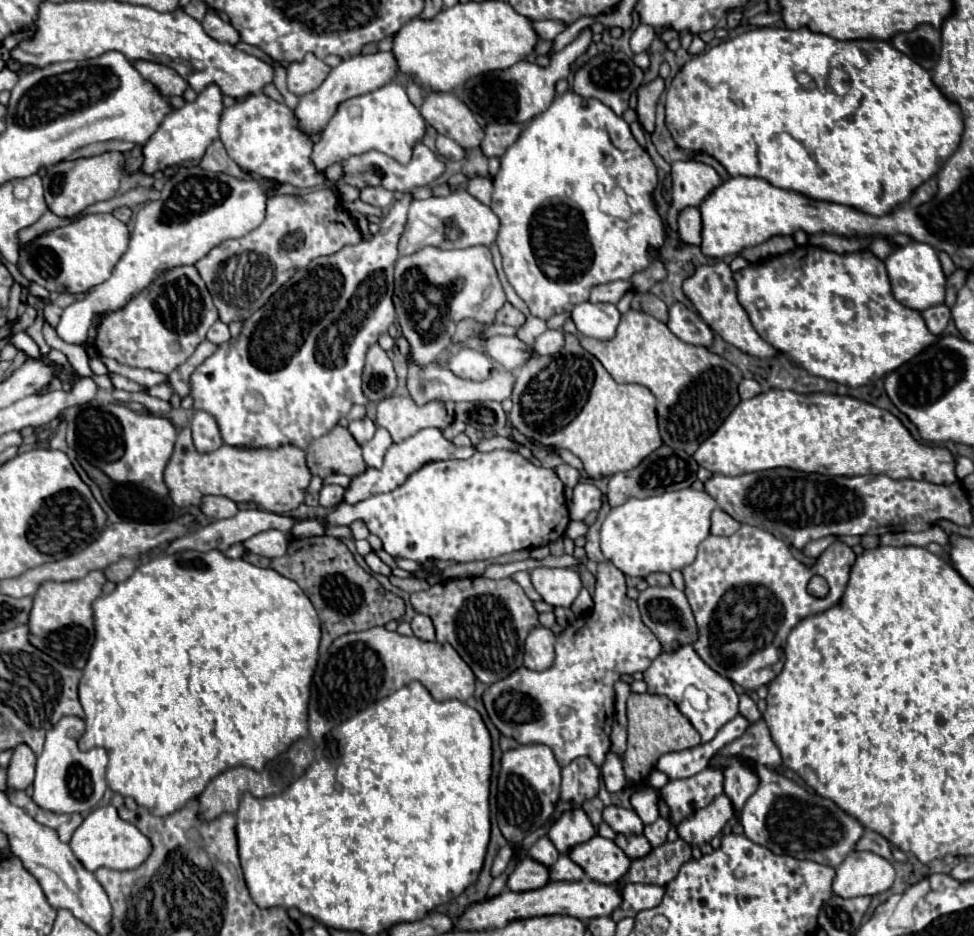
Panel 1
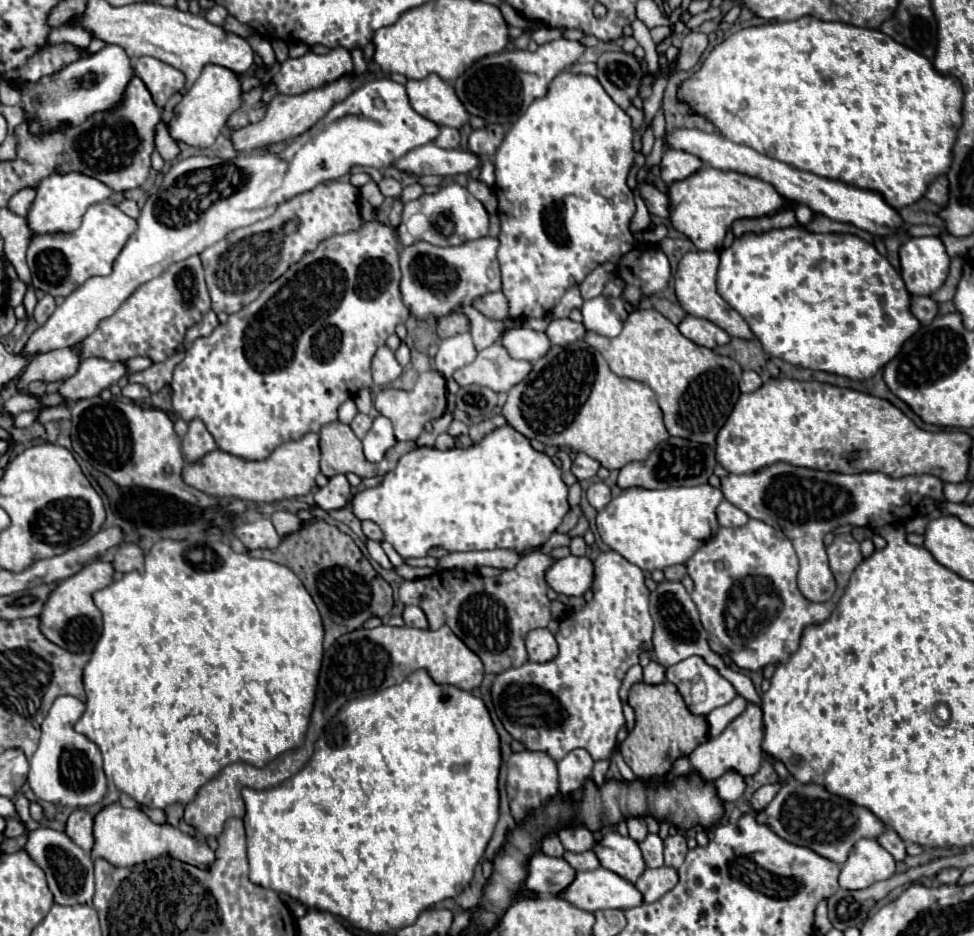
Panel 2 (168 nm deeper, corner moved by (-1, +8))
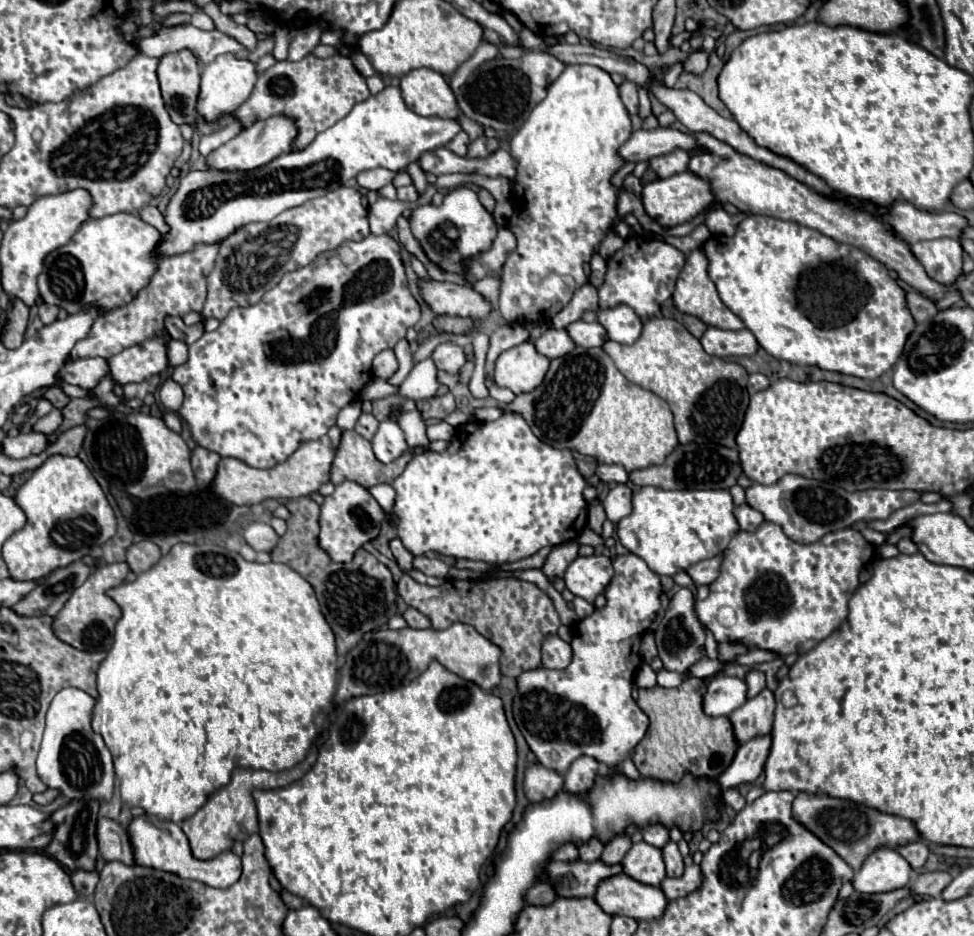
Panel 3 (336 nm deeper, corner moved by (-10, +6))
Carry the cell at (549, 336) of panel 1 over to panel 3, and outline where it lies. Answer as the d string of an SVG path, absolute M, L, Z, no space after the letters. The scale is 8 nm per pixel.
M579 319L579 321L571 323L571 325L567 325L565 331L571 337L571 341L575 345L579 345L579 347L601 347L605 343L605 339L607 339L603 327L597 321L585 323L585 321Z

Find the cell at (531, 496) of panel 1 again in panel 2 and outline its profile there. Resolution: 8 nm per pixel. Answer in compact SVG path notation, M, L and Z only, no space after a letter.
M502 425L502 427L496 427L494 431L490 431L488 435L482 437L480 443L474 443L472 447L466 447L466 449L446 449L446 451L438 451L436 447L416 447L412 449L410 453L402 455L398 465L384 475L382 479L382 487L374 487L374 489L366 489L366 491L360 491L356 497L354 497L354 515L358 519L370 519L374 523L380 525L380 529L384 531L384 539L404 557L404 559L410 559L410 557L424 557L428 553L428 549L432 547L442 547L450 553L454 551L482 551L482 549L514 549L514 551L522 551L522 549L528 549L528 547L538 547L540 543L548 541L548 537L556 531L556 527L562 523L562 517L568 513L570 505L568 505L568 487L564 485L562 481L562 471L552 463L552 459L546 455L546 453L540 453L536 449L532 449L530 441L526 437L522 437L516 429L512 429L510 425Z

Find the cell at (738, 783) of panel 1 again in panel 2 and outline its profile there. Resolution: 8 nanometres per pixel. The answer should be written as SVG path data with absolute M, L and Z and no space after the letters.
M748 703L748 707L728 723L728 727L712 741L700 745L696 753L692 753L692 767L704 777L704 779L718 779L728 769L738 771L740 775L748 777L754 775L762 763L762 739L764 739L764 725L762 725L762 709L760 705Z

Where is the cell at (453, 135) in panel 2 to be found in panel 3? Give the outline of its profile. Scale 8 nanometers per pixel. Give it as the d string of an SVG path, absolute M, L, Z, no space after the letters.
M459 131L449 143L447 143L447 149L457 153L457 155L465 155L467 153L467 145L469 145L469 135L465 131Z

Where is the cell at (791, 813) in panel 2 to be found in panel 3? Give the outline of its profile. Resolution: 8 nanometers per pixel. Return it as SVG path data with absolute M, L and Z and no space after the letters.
M797 793L793 799L793 819L797 823L801 823L805 829L809 829L825 845L829 845L855 871L861 867L863 859L877 847L895 849L903 843L911 843L911 841L919 839L919 833L915 831L915 827L909 819L903 819L897 815L887 815L877 809L857 805L857 803L845 801L845 799L835 799L829 795Z

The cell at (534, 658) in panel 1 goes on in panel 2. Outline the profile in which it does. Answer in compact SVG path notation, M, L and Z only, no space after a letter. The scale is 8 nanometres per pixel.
M548 629L530 631L526 637L526 649L528 649L530 661L536 661L536 663L552 661L558 655L558 643Z

